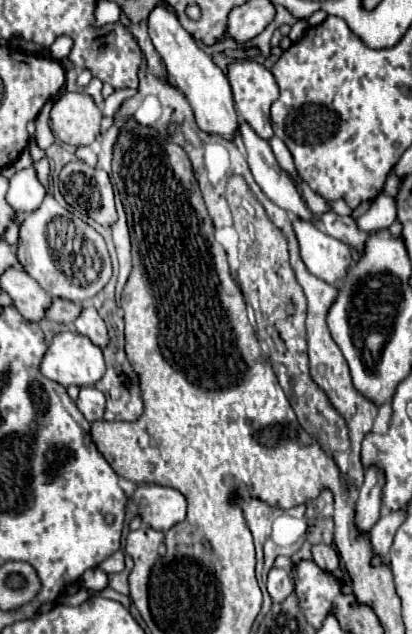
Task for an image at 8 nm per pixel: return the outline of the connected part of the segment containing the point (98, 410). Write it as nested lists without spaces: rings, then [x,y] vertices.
[[[80,387],[76,405],[88,421],[100,421],[104,415],[106,399],[104,399],[104,393],[98,391],[96,387]]]

